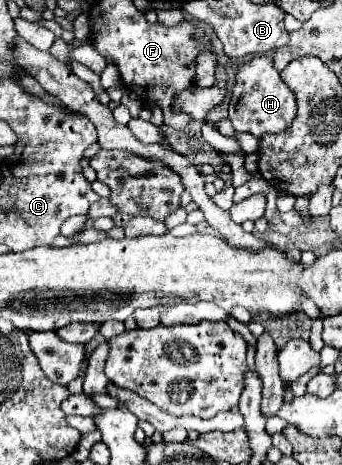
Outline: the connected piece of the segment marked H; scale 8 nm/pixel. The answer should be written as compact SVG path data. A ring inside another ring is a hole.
M256 56L238 68L232 86L230 114L228 114L228 118L234 124L234 130L250 132L256 138L264 134L278 134L290 126L294 116L296 116L296 98L292 90L282 82L276 68L272 66L272 58Z

